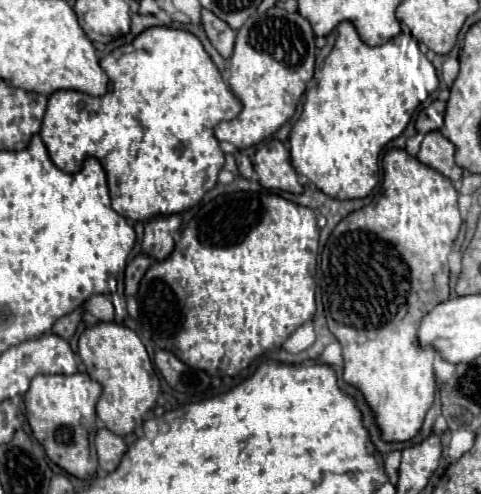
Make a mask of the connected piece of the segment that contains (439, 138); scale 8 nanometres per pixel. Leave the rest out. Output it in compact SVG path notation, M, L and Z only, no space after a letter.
M428 132L422 140L418 160L438 172L442 172L452 182L462 178L462 168L454 160L456 146L444 138L440 132Z

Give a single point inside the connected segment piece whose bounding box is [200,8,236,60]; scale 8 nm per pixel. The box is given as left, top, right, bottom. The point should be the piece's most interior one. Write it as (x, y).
(222, 38)

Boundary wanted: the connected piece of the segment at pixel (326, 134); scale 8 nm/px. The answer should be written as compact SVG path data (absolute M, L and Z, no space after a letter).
M342 22L342 24L338 26L338 38L336 38L336 44L334 44L332 52L328 54L328 58L324 60L321 67L316 70L314 77L307 86L304 94L304 110L302 110L300 118L296 120L296 124L292 126L292 132L290 132L290 162L292 162L294 170L296 170L298 174L306 176L316 188L320 188L320 190L322 190L324 194L328 194L330 198L336 198L336 200L366 198L366 196L372 192L372 188L377 186L379 182L378 156L380 156L382 148L384 148L390 140L398 138L398 136L404 132L404 128L410 124L412 114L416 112L416 108L418 108L418 106L430 96L430 92L434 92L436 88L438 88L438 78L436 78L434 66L426 60L425 54L420 50L419 43L412 38L412 34L410 34L408 30L400 32L394 40L388 40L386 44L372 48L372 46L364 44L364 42L358 38L358 32L356 32L356 28L354 28L352 22Z

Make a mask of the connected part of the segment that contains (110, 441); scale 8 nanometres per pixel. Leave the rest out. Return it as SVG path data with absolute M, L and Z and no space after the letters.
M100 428L96 434L96 452L98 452L100 468L104 472L114 472L124 456L124 452L126 452L126 444L114 432Z

